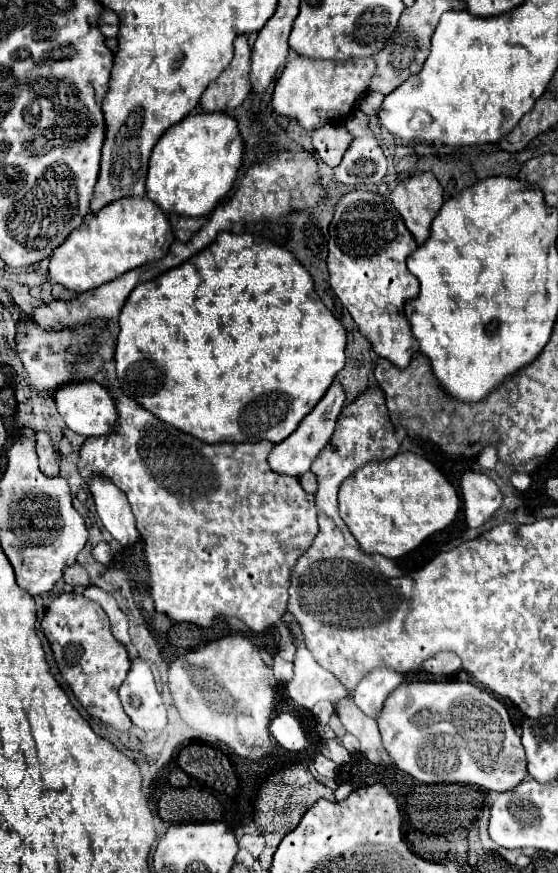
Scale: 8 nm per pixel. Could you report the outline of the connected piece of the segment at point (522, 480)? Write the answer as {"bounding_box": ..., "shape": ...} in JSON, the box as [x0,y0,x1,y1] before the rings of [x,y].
{"bounding_box":[510,472,531,492],"shape":[[[514,472],[510,477],[511,485],[518,492],[524,492],[528,490],[531,485],[531,482],[531,477],[525,473]]]}

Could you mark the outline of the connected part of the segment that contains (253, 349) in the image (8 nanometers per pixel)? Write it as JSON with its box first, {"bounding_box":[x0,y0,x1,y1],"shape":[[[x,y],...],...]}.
{"bounding_box":[115,233,345,443],"shape":[[[219,233],[217,239],[193,255],[183,265],[159,275],[153,281],[139,283],[131,295],[127,297],[121,315],[119,315],[119,335],[117,335],[117,347],[115,347],[115,365],[117,365],[117,381],[123,393],[137,401],[143,409],[159,417],[161,421],[181,429],[183,433],[189,433],[205,443],[219,443],[219,441],[273,441],[279,443],[285,437],[289,437],[299,421],[317,405],[317,401],[325,395],[329,385],[333,383],[335,375],[345,365],[345,329],[343,325],[333,317],[333,313],[321,303],[319,295],[313,289],[311,275],[307,269],[299,265],[299,261],[283,247],[261,241],[257,243],[253,235],[233,235],[233,233]]]}

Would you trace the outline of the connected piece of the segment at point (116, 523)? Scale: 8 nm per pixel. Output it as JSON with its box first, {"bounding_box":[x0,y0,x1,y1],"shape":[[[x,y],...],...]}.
{"bounding_box":[87,475,139,545],"shape":[[[93,475],[93,479],[87,483],[87,489],[95,501],[99,519],[113,539],[117,539],[121,545],[133,545],[139,533],[125,493],[103,475]]]}

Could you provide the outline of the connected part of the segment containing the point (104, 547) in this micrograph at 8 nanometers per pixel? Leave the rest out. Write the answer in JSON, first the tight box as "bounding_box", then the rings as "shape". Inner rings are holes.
{"bounding_box":[93,541,111,563],"shape":[[[99,541],[93,549],[93,557],[101,563],[109,563],[111,561],[111,553],[109,553],[109,543],[107,541]]]}

